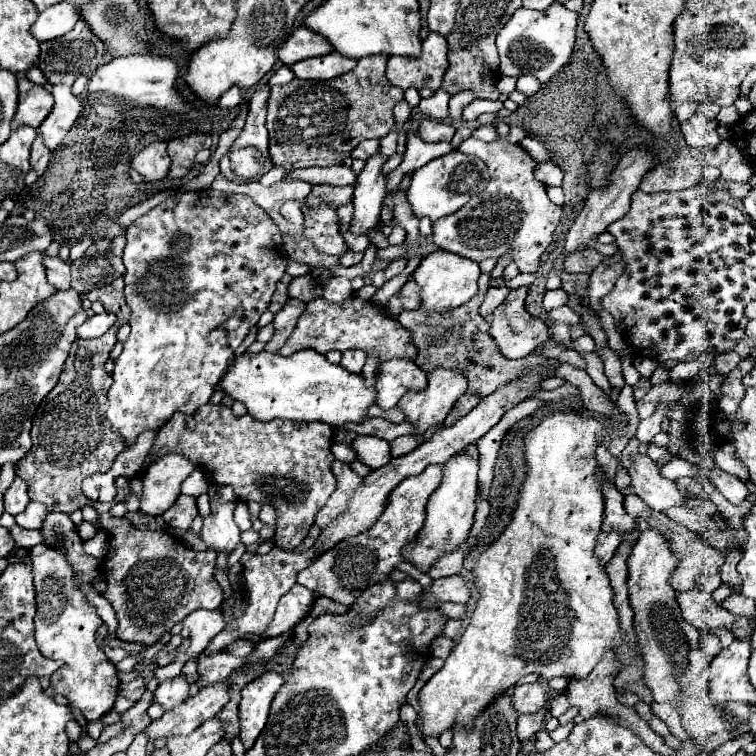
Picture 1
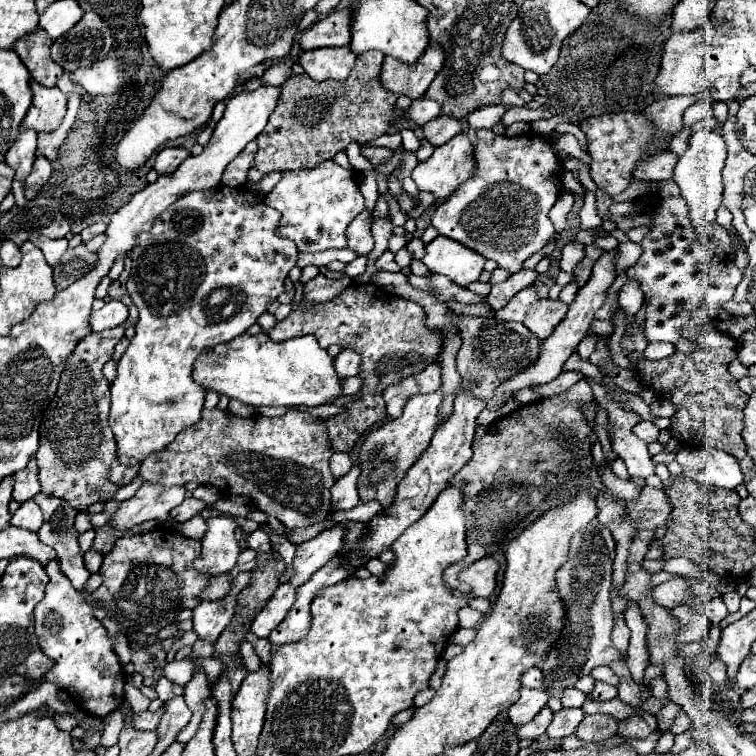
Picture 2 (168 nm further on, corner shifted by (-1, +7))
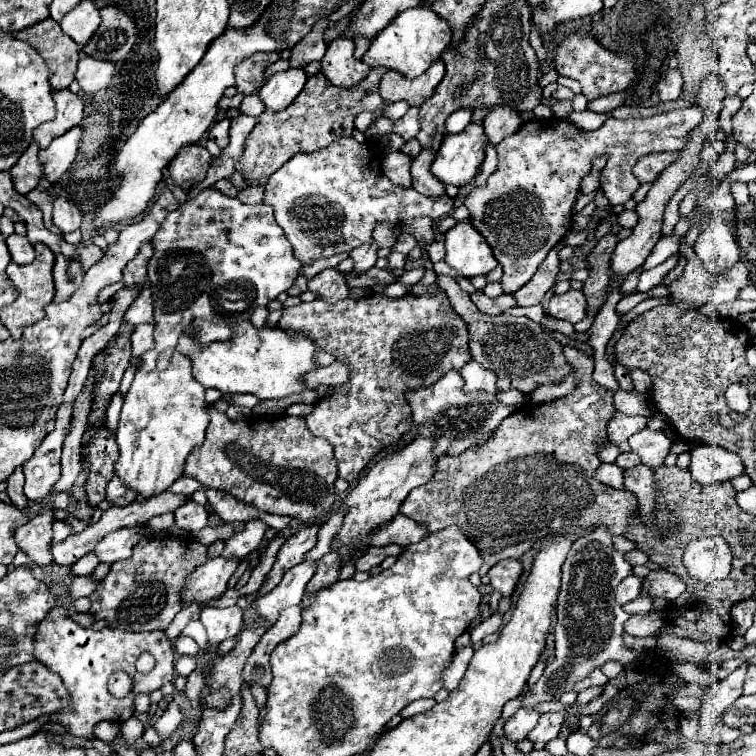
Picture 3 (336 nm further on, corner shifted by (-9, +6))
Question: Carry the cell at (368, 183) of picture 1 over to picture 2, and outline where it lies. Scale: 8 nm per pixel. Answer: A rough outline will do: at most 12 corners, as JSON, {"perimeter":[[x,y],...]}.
{"perimeter":[[363,210],[347,228],[357,256],[373,250],[371,212]]}

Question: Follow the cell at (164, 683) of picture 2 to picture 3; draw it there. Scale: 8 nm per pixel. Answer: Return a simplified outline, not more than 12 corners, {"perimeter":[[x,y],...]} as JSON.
{"perimeter":[[172,701],[154,725],[162,738],[168,738],[182,720]]}

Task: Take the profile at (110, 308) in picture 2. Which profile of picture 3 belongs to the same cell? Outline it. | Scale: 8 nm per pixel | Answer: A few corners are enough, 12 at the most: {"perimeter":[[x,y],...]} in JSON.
{"perimeter":[[143,287],[123,321],[131,325],[153,321],[151,289]]}

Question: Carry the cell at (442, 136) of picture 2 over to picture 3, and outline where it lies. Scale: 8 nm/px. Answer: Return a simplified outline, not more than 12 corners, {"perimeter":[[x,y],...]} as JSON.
{"perimeter":[[423,149],[410,169],[412,187],[441,196],[445,185],[430,173],[433,153]]}

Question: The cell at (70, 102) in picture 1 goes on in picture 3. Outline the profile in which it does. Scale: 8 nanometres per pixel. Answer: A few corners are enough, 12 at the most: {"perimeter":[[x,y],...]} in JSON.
{"perimeter":[[81,127],[39,151],[49,183],[55,183],[75,161]]}

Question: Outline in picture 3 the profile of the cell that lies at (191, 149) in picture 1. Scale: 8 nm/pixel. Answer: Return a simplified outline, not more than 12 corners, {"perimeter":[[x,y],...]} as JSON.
{"perimeter":[[221,119],[209,131],[221,149],[229,145],[231,119]]}

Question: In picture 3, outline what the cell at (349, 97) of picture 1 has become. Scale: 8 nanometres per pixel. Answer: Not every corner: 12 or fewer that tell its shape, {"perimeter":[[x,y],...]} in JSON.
{"perimeter":[[371,69],[353,89],[309,77],[285,111],[265,111],[235,169],[267,185],[299,151],[351,137],[381,111]]}

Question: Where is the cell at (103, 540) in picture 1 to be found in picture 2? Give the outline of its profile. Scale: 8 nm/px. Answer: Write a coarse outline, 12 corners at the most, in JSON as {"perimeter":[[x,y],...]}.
{"perimeter":[[95,548],[85,552],[85,564],[89,572],[97,572],[103,554]]}

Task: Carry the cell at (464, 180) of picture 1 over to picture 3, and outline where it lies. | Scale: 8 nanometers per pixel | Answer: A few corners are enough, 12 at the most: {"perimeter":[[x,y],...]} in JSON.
{"perimeter":[[483,125],[445,135],[431,173],[445,185],[475,179],[489,143]]}

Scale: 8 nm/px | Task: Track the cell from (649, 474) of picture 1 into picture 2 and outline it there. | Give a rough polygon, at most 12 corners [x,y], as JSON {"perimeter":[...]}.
{"perimeter":[[592,378],[595,401],[615,426],[613,448],[633,478],[655,474],[647,444],[633,434],[641,418],[621,410]]}

